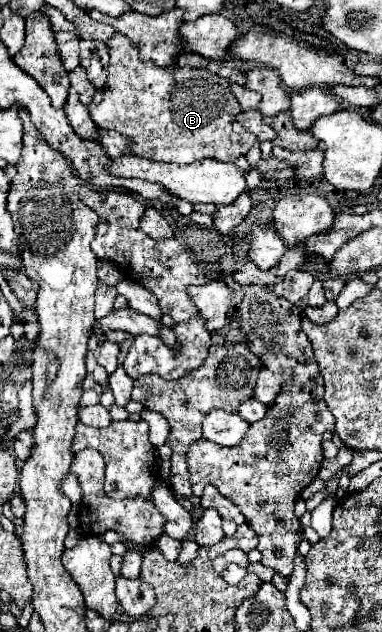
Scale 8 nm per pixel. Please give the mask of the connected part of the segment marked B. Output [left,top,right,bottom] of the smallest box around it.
[90,32,260,162]

